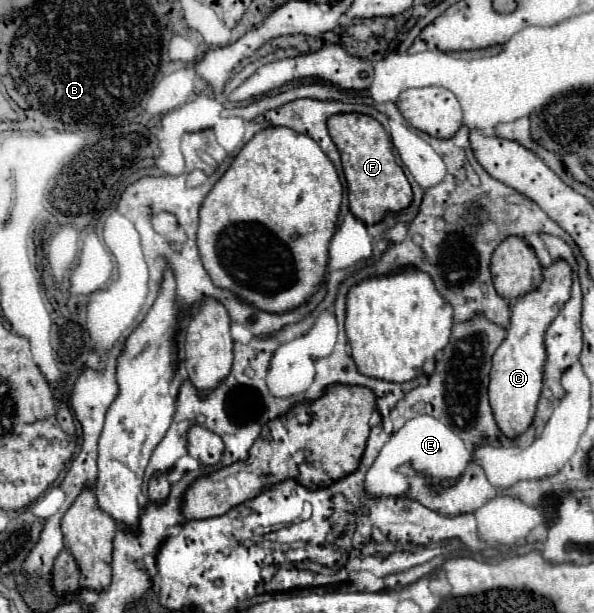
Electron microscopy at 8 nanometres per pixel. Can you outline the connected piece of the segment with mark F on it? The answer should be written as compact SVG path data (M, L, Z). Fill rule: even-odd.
M337 113L327 119L327 129L341 153L349 209L355 217L371 225L379 221L387 211L399 211L411 203L411 185L393 157L389 133L377 119L361 113Z

